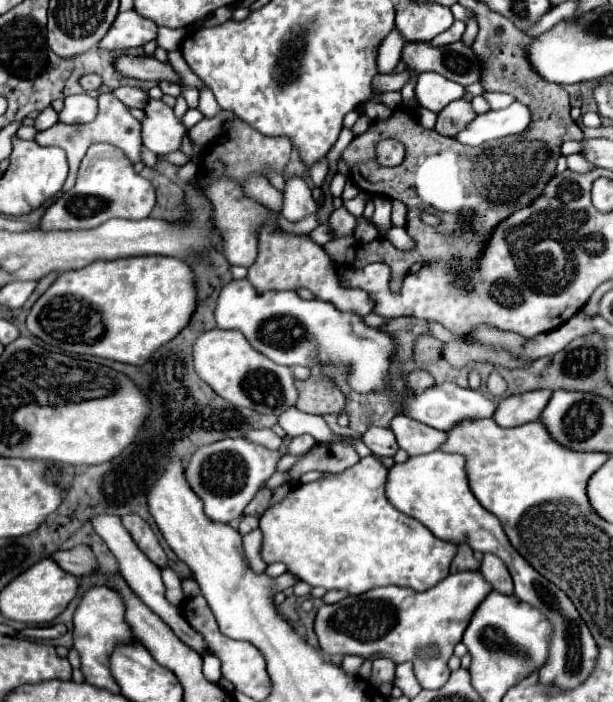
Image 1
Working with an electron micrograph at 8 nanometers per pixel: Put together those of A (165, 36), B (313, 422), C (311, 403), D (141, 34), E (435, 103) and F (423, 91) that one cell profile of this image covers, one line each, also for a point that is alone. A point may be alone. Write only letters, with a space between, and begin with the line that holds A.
A
B
C
D
E F

